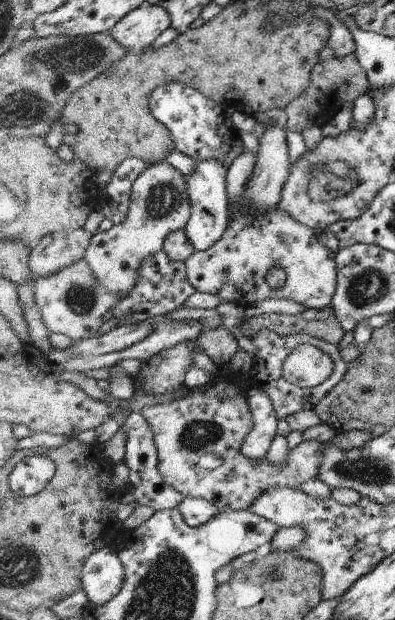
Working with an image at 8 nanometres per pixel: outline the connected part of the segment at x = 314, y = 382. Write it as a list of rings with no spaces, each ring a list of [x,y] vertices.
[[[304,343],[292,349],[288,359],[284,359],[282,375],[294,386],[311,388],[325,382],[333,374],[335,365],[325,351]]]

